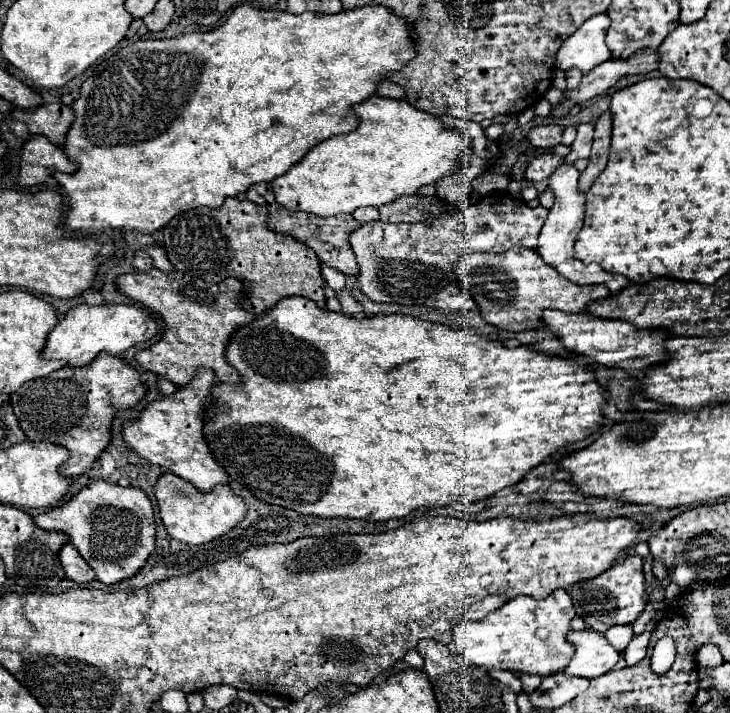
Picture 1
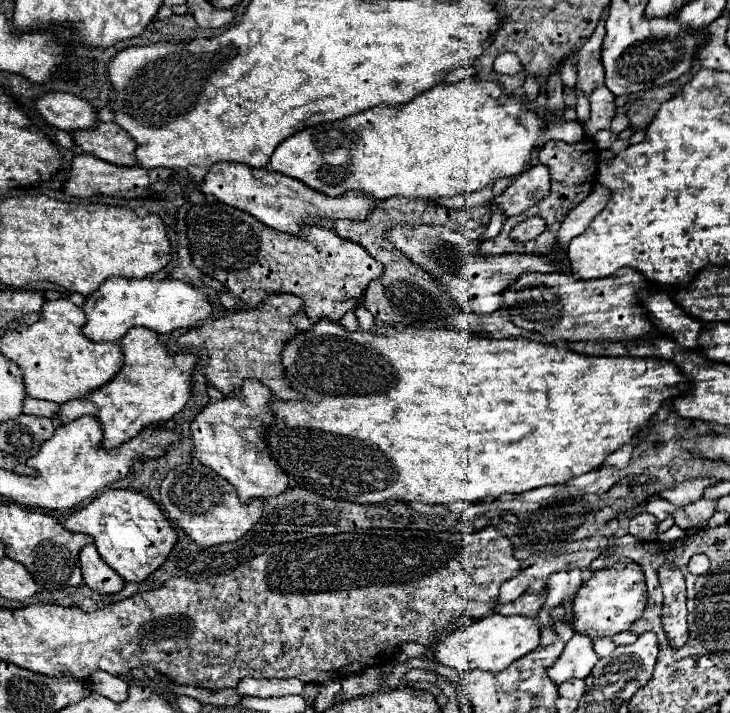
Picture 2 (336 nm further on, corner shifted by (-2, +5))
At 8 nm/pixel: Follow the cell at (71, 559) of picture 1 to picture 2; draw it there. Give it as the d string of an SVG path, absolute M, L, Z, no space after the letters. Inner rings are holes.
M86 544L80 550L80 568L84 582L100 594L112 594L124 586L124 580L98 556L94 544Z

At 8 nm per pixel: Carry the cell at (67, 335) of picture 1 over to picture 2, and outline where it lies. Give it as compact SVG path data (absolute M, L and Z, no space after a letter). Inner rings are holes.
M112 276L94 294L90 294L82 310L88 318L82 326L82 334L94 342L116 342L134 326L144 326L158 334L168 334L180 328L192 328L198 320L208 318L212 312L206 294L194 290L186 282L168 278L126 280L120 276Z

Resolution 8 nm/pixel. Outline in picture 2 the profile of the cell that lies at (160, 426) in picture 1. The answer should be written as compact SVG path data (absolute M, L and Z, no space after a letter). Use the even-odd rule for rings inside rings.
M250 378L244 382L240 396L228 396L204 406L190 424L190 434L194 442L192 456L222 478L226 478L238 490L240 502L248 502L250 498L276 496L278 492L284 492L290 484L290 478L276 468L276 464L270 460L266 444L262 444L262 424L268 424L272 418L272 412L268 408L270 400L270 390L258 380Z

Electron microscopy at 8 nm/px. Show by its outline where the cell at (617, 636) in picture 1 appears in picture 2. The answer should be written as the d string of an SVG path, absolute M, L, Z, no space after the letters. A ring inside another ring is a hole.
M596 638L596 640L594 640L594 646L596 646L594 650L598 652L598 656L602 656L602 658L608 656L608 652L616 648L616 644L612 642L612 638Z

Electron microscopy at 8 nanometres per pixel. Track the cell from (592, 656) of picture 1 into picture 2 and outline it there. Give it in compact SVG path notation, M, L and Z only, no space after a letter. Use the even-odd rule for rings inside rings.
M576 632L566 644L558 662L548 668L548 676L554 684L562 684L570 678L586 678L598 660L600 656L594 652L592 638Z

